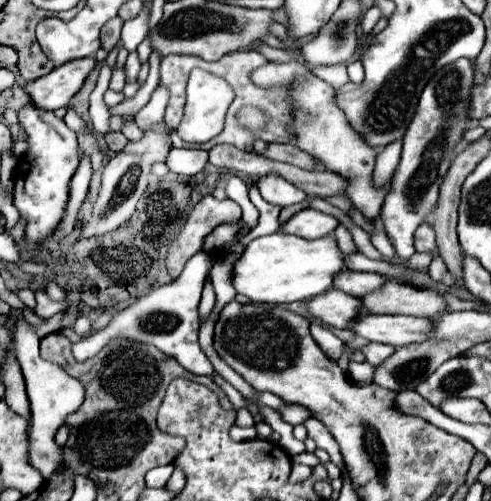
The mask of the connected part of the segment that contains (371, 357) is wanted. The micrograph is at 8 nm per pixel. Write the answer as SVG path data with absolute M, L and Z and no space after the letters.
M369 342L360 351L365 356L365 362L369 362L373 366L375 364L381 364L387 356L391 356L391 346L387 346L387 344L375 344L375 342Z

